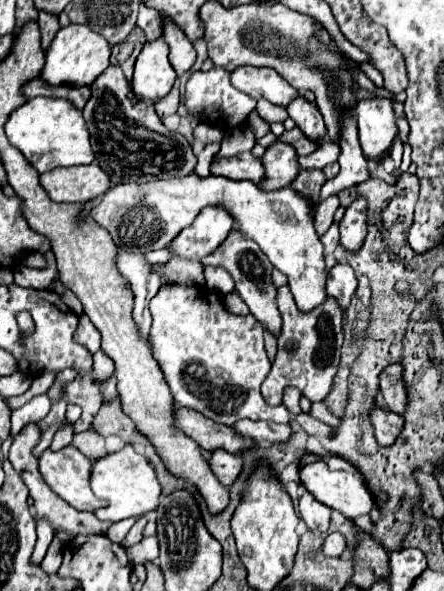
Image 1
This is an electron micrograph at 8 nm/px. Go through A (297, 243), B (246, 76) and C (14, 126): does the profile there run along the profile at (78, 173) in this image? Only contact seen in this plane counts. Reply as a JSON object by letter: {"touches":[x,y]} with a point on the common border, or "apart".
{"A":{"touches":[105,191]},"B":"apart","C":{"touches":[67,166]}}

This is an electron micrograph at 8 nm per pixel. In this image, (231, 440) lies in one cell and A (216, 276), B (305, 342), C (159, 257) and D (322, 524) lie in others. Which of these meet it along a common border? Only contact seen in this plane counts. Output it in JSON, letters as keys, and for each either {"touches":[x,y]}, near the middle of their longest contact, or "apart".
{"A":"apart","B":"apart","C":"apart","D":"apart"}

